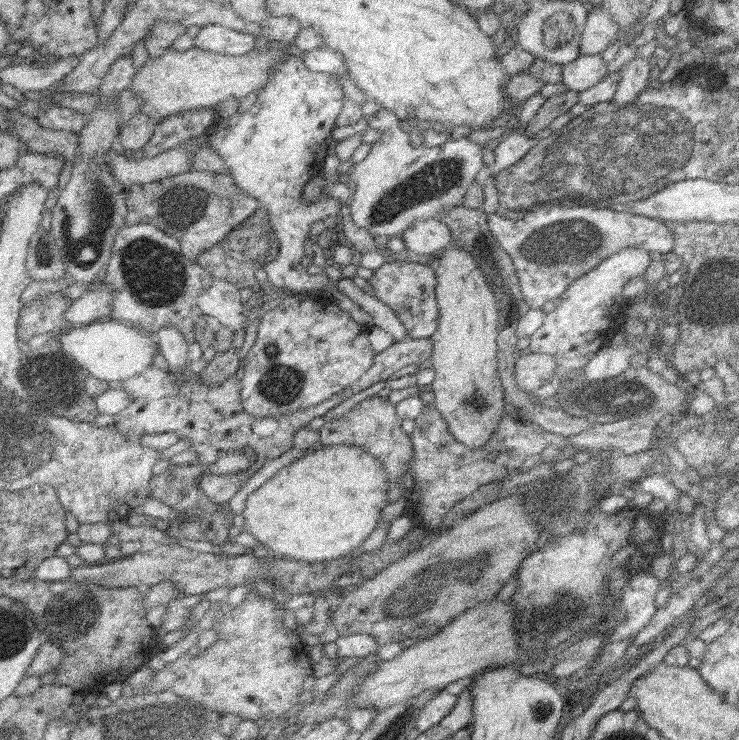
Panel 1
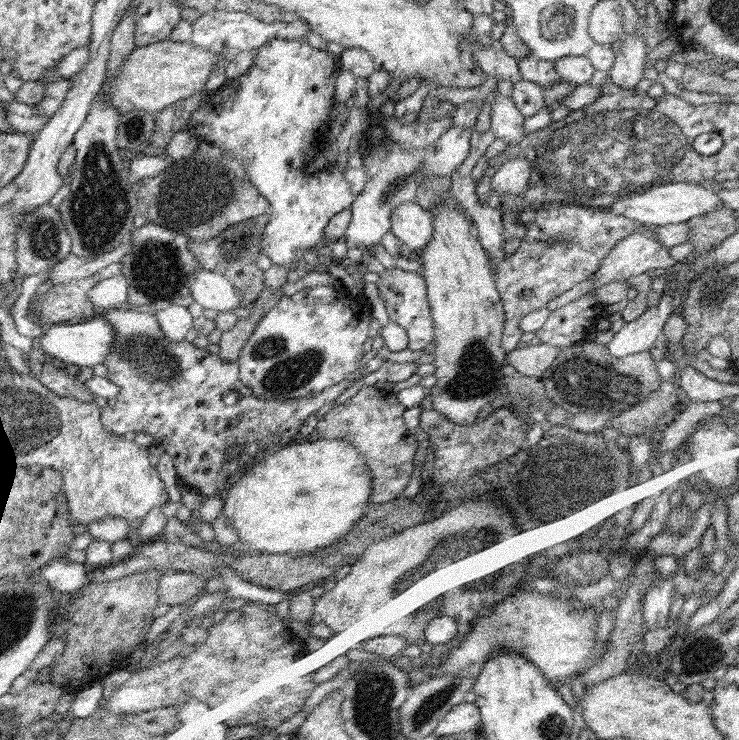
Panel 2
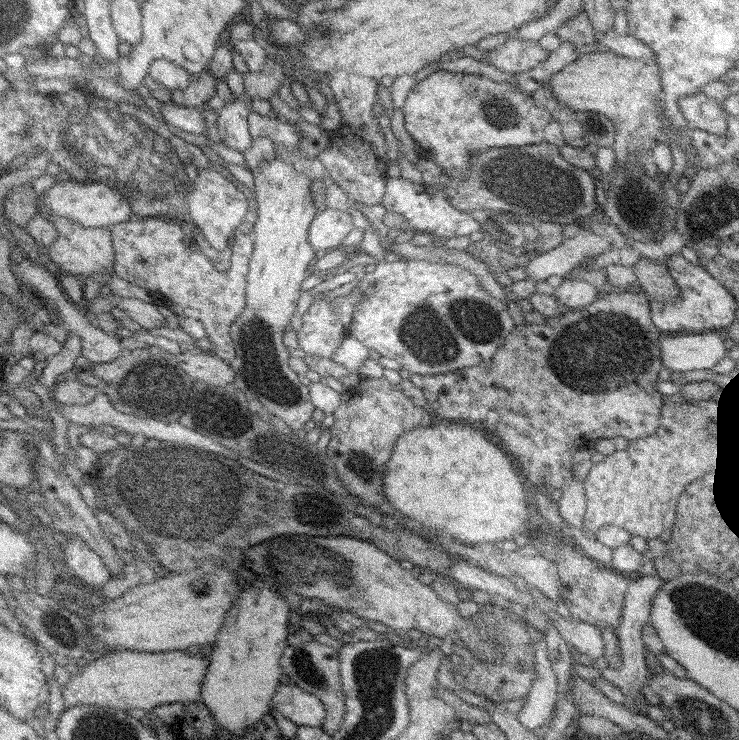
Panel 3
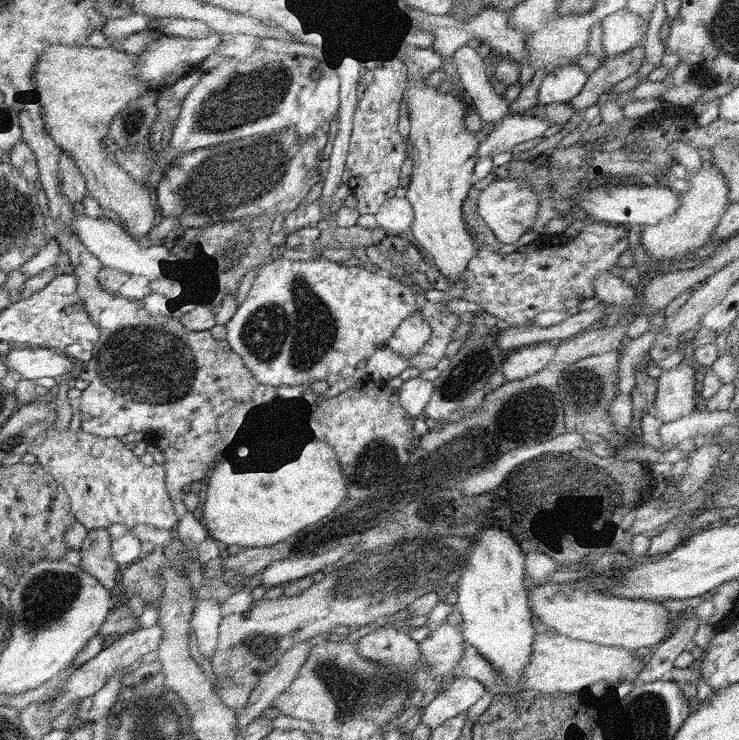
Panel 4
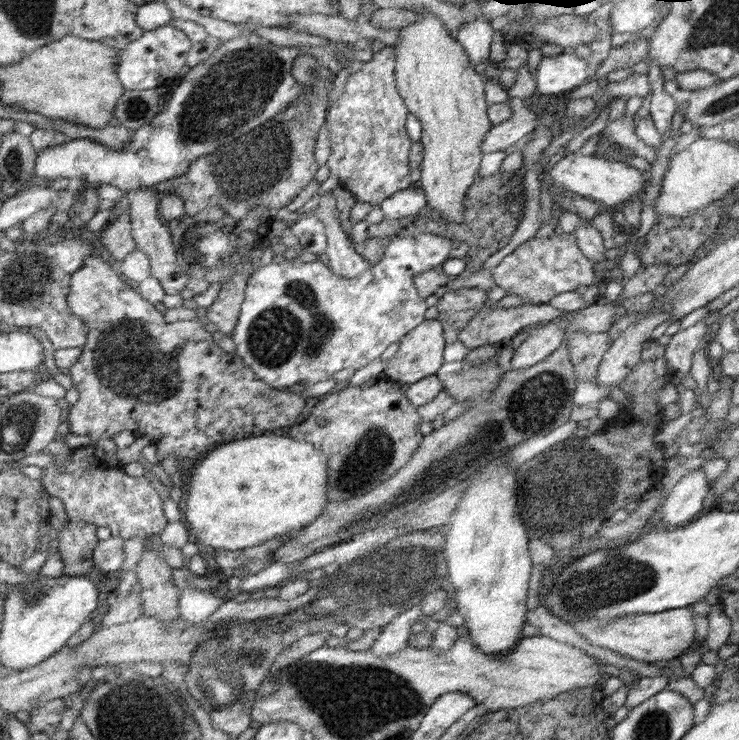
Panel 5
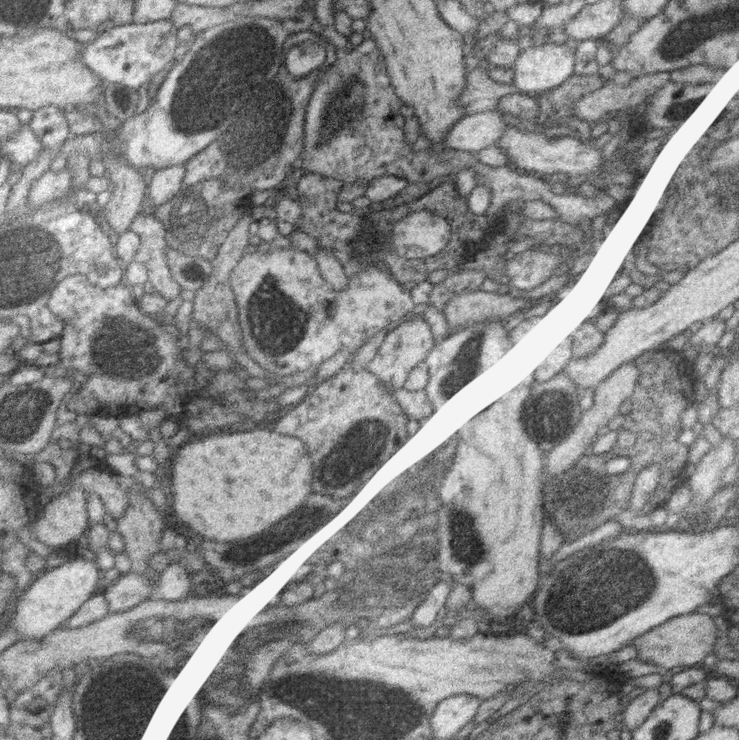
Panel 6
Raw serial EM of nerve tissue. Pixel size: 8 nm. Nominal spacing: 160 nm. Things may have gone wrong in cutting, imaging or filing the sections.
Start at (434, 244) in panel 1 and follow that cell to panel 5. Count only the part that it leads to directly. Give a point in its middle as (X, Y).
(412, 201)

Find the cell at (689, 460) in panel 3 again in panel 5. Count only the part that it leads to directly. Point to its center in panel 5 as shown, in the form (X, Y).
(94, 489)

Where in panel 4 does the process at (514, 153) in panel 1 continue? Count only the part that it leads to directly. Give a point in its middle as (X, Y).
(493, 109)

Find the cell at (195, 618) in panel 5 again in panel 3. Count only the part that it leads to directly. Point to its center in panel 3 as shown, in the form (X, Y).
(542, 698)

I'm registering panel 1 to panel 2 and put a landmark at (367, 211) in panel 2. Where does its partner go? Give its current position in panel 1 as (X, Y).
(368, 216)

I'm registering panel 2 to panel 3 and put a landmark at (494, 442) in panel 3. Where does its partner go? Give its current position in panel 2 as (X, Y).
(237, 455)

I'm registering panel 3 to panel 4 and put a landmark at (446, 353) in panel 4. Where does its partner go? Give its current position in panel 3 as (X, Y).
(287, 358)

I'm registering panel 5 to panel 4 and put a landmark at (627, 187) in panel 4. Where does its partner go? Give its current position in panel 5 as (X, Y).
(625, 175)

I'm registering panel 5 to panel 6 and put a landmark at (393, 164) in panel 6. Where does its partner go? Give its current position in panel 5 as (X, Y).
(405, 175)

